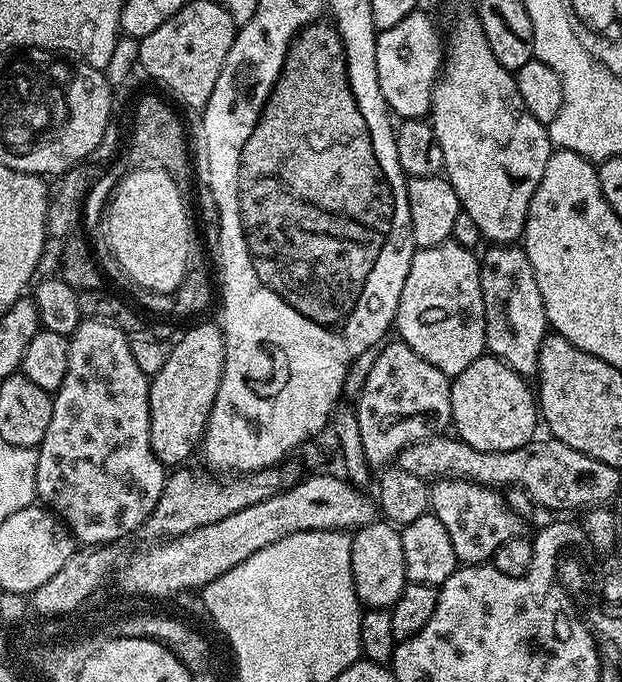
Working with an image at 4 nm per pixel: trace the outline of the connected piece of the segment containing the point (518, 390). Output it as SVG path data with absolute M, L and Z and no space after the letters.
M485 354L470 362L470 366L451 381L455 435L474 446L474 450L487 452L518 450L524 444L531 444L537 435L538 400L533 389L532 392L528 389L528 384L525 377L494 355Z

